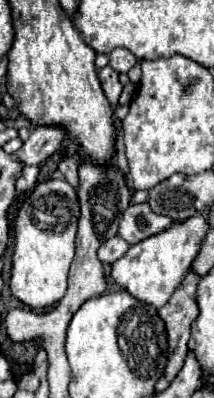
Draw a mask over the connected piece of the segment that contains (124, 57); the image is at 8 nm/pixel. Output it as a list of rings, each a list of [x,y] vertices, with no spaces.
[[[114,48],[112,52],[110,52],[110,66],[116,70],[116,72],[128,72],[132,66],[136,66],[136,56],[130,52],[130,50],[126,50],[126,48]]]

